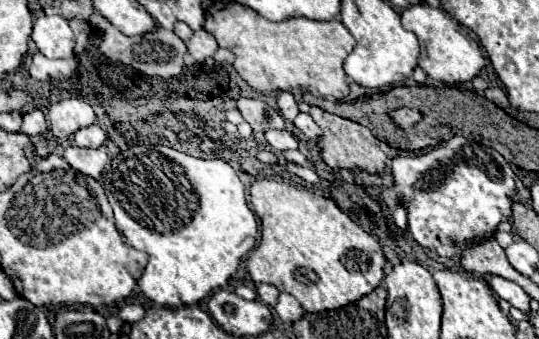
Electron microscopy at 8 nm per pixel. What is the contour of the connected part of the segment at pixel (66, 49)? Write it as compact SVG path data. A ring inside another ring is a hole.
M40 16L34 22L32 40L48 58L70 58L74 48L74 32L62 16Z

